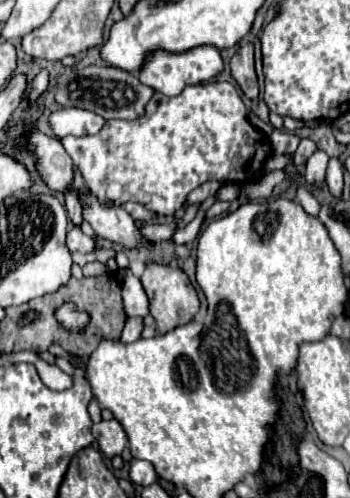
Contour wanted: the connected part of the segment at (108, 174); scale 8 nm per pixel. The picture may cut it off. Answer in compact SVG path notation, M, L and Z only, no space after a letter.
M208 82L196 84L182 90L178 96L168 98L160 92L154 92L144 116L136 120L108 120L104 128L94 136L66 136L62 146L76 162L86 186L102 202L140 202L150 212L158 216L174 216L182 206L186 196L204 184L206 180L220 182L240 182L244 178L256 178L264 170L264 162L270 156L270 144L262 132L250 126L246 106L240 102L236 88L228 82Z

